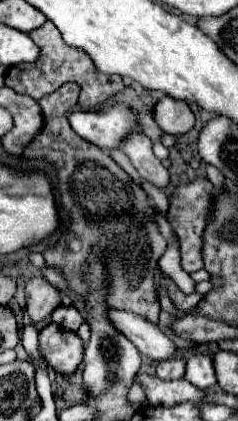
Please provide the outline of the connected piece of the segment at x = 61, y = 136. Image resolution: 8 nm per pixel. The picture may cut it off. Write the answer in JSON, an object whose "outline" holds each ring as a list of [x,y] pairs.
{"outline":[[[68,82],[38,100],[44,114],[44,128],[24,150],[26,158],[44,158],[56,166],[60,202],[72,216],[72,224],[62,232],[58,244],[46,248],[42,254],[48,266],[62,270],[72,294],[84,296],[86,288],[82,286],[78,272],[82,264],[86,264],[86,256],[90,256],[92,246],[106,250],[106,264],[112,276],[108,292],[110,308],[142,314],[148,322],[158,324],[160,302],[154,290],[152,272],[160,256],[166,252],[166,240],[158,232],[146,192],[136,186],[104,150],[86,142],[70,128],[66,114],[68,108],[78,102],[78,94],[80,86]]]}

